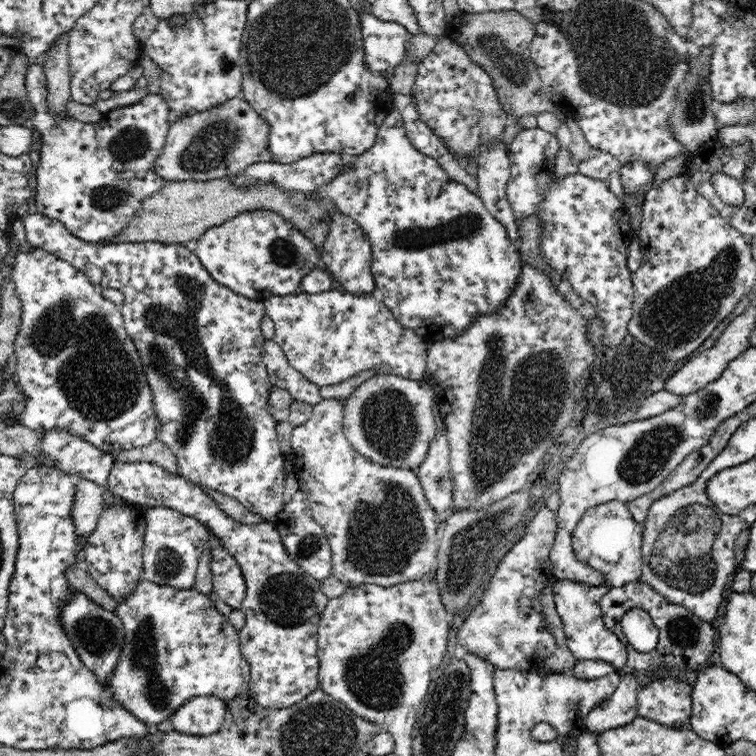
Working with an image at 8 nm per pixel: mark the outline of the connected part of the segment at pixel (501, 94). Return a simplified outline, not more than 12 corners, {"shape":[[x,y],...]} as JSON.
{"shape":[[516,11],[462,12],[445,27],[514,119],[549,112]]}

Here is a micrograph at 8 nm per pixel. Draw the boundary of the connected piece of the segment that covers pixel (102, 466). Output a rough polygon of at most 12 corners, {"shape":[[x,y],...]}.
{"shape":[[48,430],[41,451],[66,474],[103,486],[115,463],[65,430]]}

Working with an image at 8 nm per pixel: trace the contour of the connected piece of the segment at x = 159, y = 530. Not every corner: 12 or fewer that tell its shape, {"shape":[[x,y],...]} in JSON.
{"shape":[[146,508],[142,579],[192,589],[209,537],[194,517]]}

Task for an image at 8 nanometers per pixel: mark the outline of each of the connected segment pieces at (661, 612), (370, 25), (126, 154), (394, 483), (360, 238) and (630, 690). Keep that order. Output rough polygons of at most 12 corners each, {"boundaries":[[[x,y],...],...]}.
{"boundaries":[[[644,580],[600,600],[604,625],[626,642],[624,614],[642,609],[659,631],[654,650],[628,645],[628,667],[706,668],[714,628]],[[360,8],[366,67],[386,75],[403,60],[410,34]],[[26,92],[43,146],[36,213],[112,244],[156,175],[171,126],[160,94],[95,124]],[[345,400],[293,428],[294,473],[350,587],[436,568],[415,471],[362,456]],[[330,216],[320,265],[350,294],[377,294],[362,227]],[[635,675],[622,676],[612,696],[588,713],[598,734],[639,715]]]}

